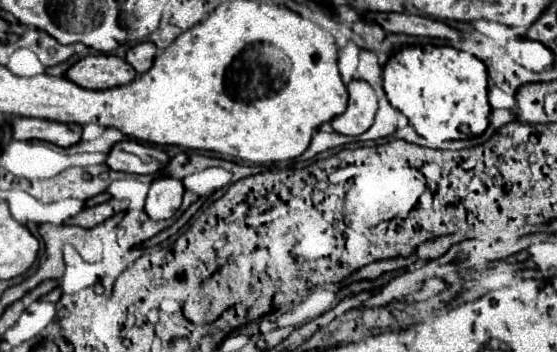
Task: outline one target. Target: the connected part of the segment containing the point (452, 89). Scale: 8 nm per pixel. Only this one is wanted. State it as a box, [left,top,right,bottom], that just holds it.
[384,46,490,140]

